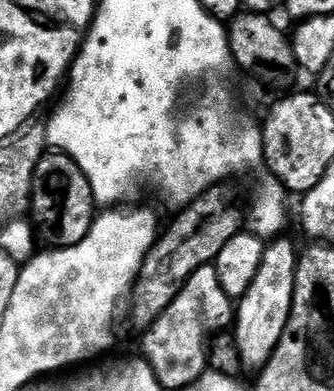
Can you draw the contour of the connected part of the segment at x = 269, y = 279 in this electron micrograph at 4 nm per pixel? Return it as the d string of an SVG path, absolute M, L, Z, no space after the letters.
M272 239L264 247L257 278L253 278L253 286L249 286L249 290L238 301L233 316L233 337L243 359L243 367L247 370L262 370L266 366L289 322L300 253L295 252L293 241L283 239Z

